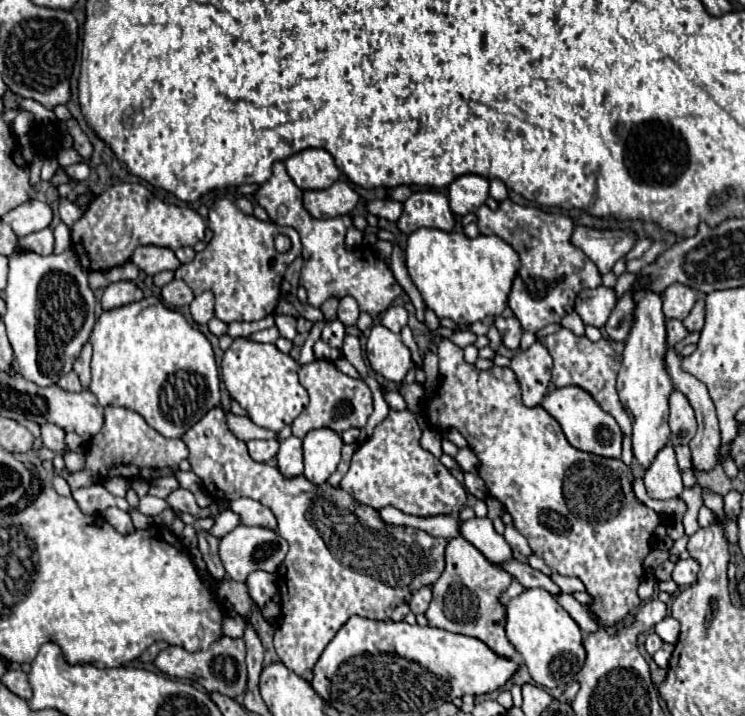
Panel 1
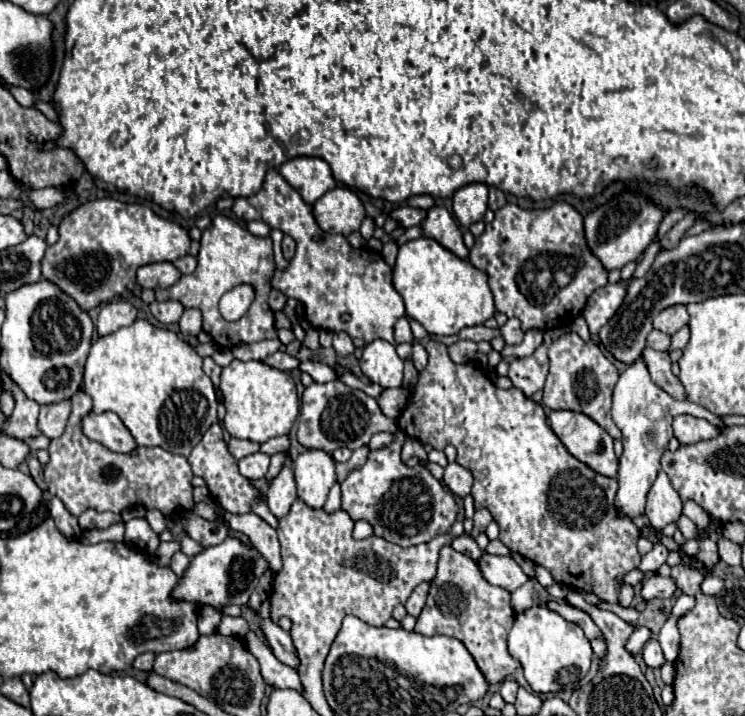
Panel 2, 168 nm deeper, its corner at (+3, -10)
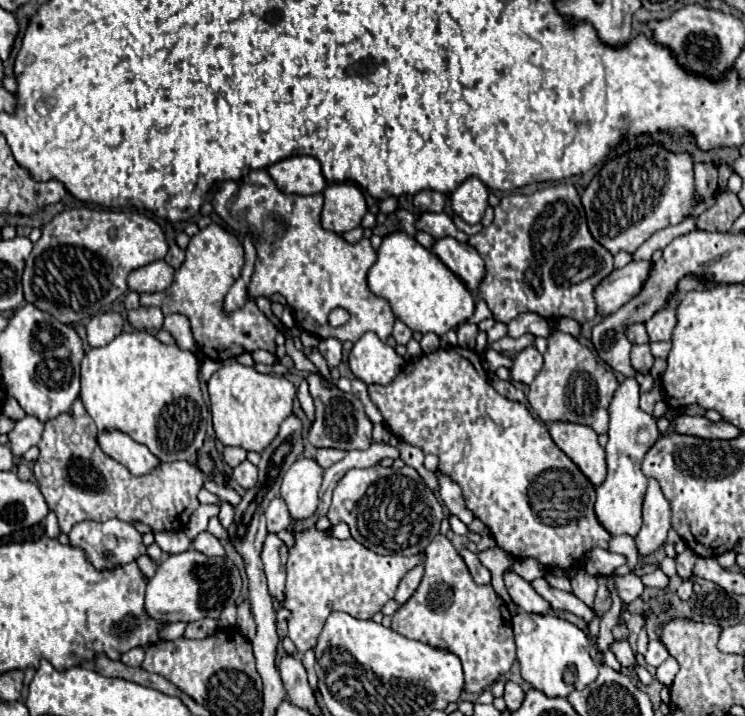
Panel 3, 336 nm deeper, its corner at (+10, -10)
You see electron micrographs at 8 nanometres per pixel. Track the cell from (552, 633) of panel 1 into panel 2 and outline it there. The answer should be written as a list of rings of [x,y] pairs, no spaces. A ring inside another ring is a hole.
[[[532,606],[516,616],[508,634],[508,650],[510,656],[522,664],[526,682],[538,694],[574,690],[578,680],[590,670],[592,662],[590,640],[580,632],[580,626],[566,622],[560,614],[544,606]]]

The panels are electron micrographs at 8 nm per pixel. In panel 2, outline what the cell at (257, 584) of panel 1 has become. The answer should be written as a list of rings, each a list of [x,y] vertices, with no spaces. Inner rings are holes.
[[[264,600],[260,604],[260,610],[258,610],[258,622],[260,622],[260,630],[264,632],[264,638],[266,642],[270,644],[274,656],[292,666],[292,668],[298,668],[298,656],[296,656],[296,648],[292,646],[292,638],[286,630],[282,630],[278,624],[272,622],[270,618],[270,604],[268,600]]]

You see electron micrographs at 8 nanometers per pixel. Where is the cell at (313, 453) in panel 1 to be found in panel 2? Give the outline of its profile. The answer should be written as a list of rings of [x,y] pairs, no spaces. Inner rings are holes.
[[[306,450],[294,460],[298,496],[310,508],[322,508],[328,490],[336,482],[336,462],[324,450]]]

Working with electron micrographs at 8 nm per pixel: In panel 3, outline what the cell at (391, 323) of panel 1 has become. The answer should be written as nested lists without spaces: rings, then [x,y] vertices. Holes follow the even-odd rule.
[[[395,320],[395,328],[393,328],[393,338],[397,340],[397,344],[407,344],[411,340],[413,332],[407,324],[403,324],[401,320]]]

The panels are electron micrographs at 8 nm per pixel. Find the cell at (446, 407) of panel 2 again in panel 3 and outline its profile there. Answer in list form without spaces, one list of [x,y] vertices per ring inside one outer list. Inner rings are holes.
[[[455,346],[455,348],[439,348],[431,354],[423,354],[419,356],[417,362],[407,362],[403,366],[403,370],[393,378],[391,384],[387,386],[379,386],[379,384],[369,384],[367,386],[367,392],[369,392],[369,398],[373,400],[373,404],[379,408],[385,424],[389,426],[389,430],[401,438],[403,442],[407,444],[413,444],[417,448],[421,448],[425,454],[435,454],[439,458],[439,472],[445,474],[449,480],[453,480],[455,484],[461,486],[463,490],[463,498],[465,498],[465,504],[467,508],[489,528],[489,532],[493,534],[495,542],[499,548],[507,550],[509,554],[513,554],[515,558],[535,558],[537,562],[541,562],[545,568],[563,568],[563,570],[569,570],[573,568],[587,550],[591,550],[593,546],[601,546],[601,548],[607,548],[607,542],[611,538],[611,534],[597,522],[595,518],[595,512],[593,512],[593,506],[595,506],[595,486],[585,478],[585,474],[555,446],[555,442],[551,440],[549,436],[549,430],[545,424],[541,424],[539,420],[535,420],[531,416],[531,412],[527,410],[527,406],[519,404],[519,402],[511,402],[507,398],[503,398],[501,394],[495,392],[495,388],[485,380],[485,370],[481,366],[481,358],[475,350],[469,350],[469,348],[461,348],[461,346]]]

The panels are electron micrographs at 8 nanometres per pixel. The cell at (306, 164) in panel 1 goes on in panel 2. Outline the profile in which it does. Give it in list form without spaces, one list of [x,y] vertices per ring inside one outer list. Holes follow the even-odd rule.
[[[300,156],[294,160],[288,160],[278,170],[292,188],[296,188],[306,204],[314,204],[324,196],[324,192],[336,188],[336,180],[332,176],[332,170],[328,162],[314,156]]]

